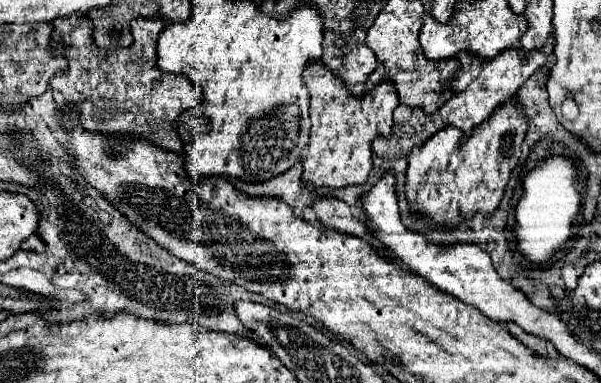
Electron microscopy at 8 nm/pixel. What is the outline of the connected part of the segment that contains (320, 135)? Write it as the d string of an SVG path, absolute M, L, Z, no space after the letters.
M320 61L310 63L310 65L306 67L302 79L304 79L306 89L308 89L308 93L310 93L310 121L312 121L310 139L308 139L308 151L306 151L306 155L304 155L304 165L302 165L302 183L304 183L306 187L310 187L312 191L314 191L316 187L340 189L340 187L348 187L348 185L364 185L364 183L368 181L370 171L372 171L372 141L374 141L376 137L388 137L390 131L392 131L392 113L394 113L394 109L396 109L396 105L398 105L398 95L396 95L396 91L394 91L394 85L392 85L392 83L380 83L380 85L376 85L370 93L366 93L362 99L358 99L358 97L352 97L352 95L344 89L344 83L342 83L338 77L334 77Z

